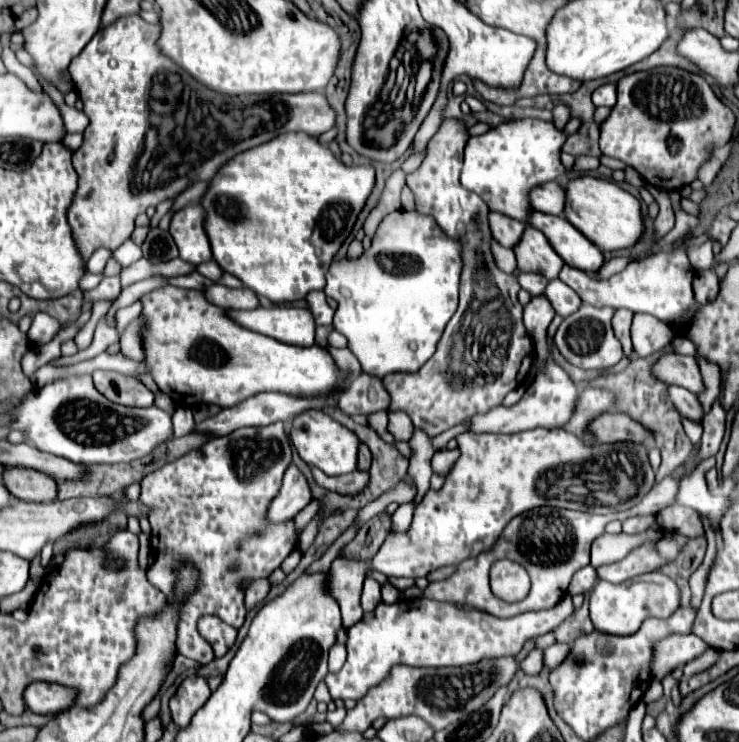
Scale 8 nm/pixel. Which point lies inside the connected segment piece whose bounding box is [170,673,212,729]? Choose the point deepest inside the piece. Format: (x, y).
(194, 692)

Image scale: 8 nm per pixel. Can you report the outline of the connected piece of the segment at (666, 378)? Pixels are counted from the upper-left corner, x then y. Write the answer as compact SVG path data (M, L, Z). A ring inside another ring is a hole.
M664 353L652 365L652 371L654 371L654 379L658 379L666 385L680 385L692 393L704 391L696 357Z

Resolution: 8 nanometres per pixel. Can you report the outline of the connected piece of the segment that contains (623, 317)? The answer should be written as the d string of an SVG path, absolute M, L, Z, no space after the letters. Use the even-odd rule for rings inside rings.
M616 309L614 317L612 317L612 329L616 339L622 343L624 353L630 355L632 353L632 341L630 341L630 323L632 323L632 311L626 309Z

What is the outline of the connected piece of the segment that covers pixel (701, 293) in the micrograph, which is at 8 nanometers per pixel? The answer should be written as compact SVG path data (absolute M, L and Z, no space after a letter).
M714 269L696 271L694 295L696 295L698 303L708 303L718 295L718 277L716 277Z

